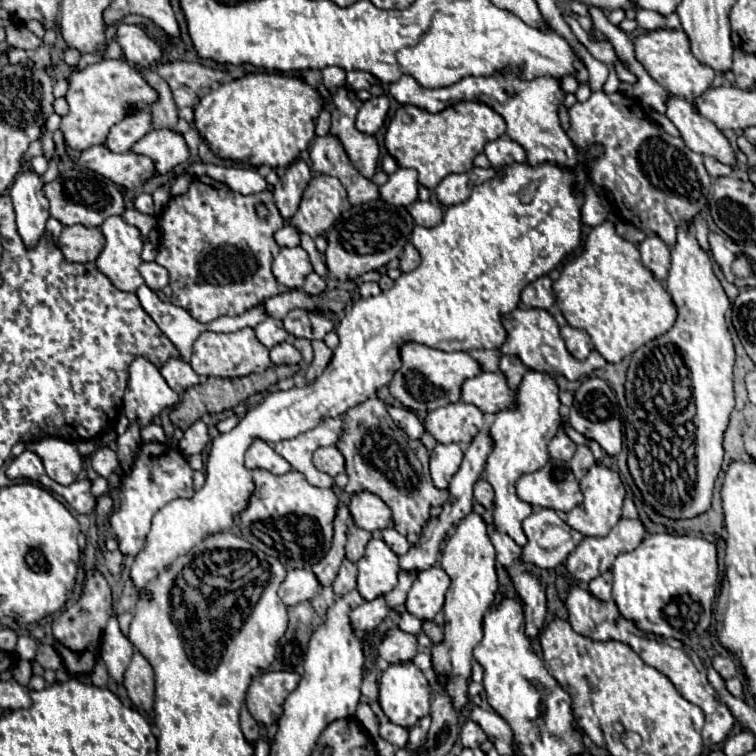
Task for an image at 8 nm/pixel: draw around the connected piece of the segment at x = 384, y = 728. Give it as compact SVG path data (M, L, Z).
M388 720L380 722L380 736L386 742L390 742L390 744L394 744L398 748L402 748L408 742L408 730L402 728L402 726L396 726L396 724L388 722Z

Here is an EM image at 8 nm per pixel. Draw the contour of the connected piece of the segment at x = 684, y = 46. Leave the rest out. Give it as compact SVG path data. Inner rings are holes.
M668 28L650 30L646 34L634 36L632 44L634 44L636 60L670 94L686 96L688 100L692 100L694 96L700 96L702 92L706 92L716 76L716 72L712 68L706 68L704 64L698 64L698 60L694 60L692 52L690 52L690 42L688 42L688 36L684 30L668 30Z

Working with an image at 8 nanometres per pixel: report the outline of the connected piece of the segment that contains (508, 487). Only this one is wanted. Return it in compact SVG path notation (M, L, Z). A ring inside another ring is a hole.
M528 370L518 386L516 404L512 408L500 410L496 414L494 424L490 426L490 436L494 438L494 450L486 462L486 480L494 488L494 512L492 520L500 532L506 532L518 546L526 544L526 536L522 532L522 520L532 514L532 508L516 496L516 480L522 474L536 472L542 468L550 454L546 450L548 442L556 436L560 428L560 400L558 400L558 382L554 376L538 370Z

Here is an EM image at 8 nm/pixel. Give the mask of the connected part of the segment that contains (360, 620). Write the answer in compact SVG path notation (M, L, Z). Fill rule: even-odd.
M382 596L372 602L364 602L362 606L354 608L348 614L354 632L370 632L370 630L378 628L386 620L386 616L388 616L388 606Z

